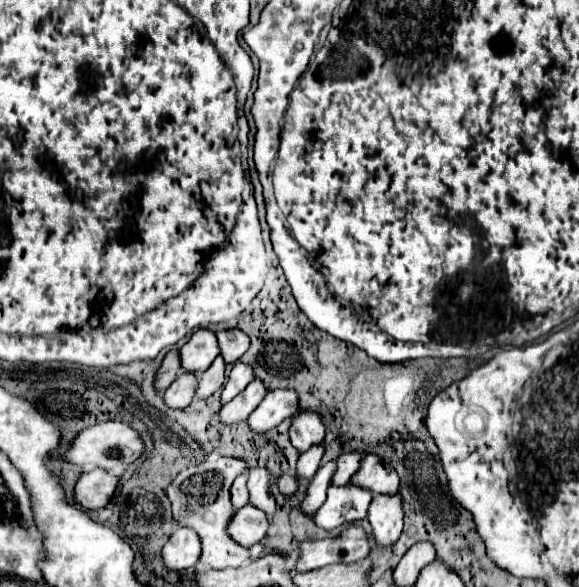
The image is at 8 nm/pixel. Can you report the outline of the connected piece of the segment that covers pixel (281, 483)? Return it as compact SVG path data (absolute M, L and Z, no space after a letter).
M280 476L280 478L278 478L278 488L280 488L282 494L292 496L292 494L296 494L296 490L298 490L298 480L292 478L292 476Z

